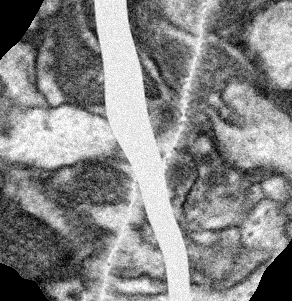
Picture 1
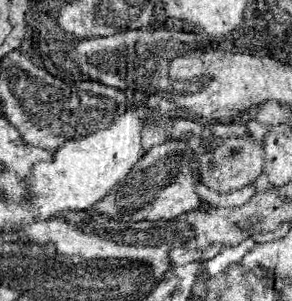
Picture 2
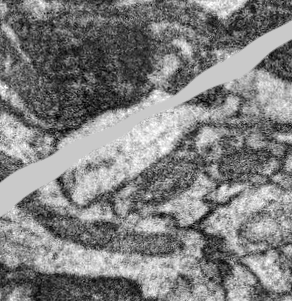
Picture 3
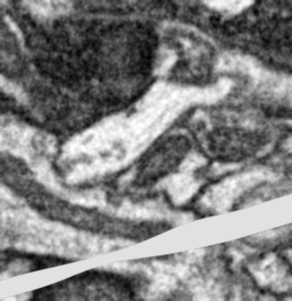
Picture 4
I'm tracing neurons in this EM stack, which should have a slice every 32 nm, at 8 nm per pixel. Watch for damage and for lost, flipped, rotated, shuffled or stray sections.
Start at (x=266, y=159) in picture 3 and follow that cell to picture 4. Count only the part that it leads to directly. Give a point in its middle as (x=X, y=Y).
(x=232, y=134)

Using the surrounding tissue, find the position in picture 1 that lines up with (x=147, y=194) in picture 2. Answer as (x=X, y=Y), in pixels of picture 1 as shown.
(x=107, y=193)

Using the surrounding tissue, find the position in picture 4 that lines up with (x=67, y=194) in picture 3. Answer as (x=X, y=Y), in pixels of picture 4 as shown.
(x=59, y=178)

